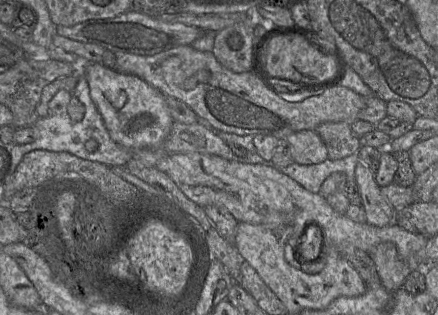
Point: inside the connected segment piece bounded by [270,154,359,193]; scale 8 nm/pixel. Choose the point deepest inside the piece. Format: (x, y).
(311, 177)

